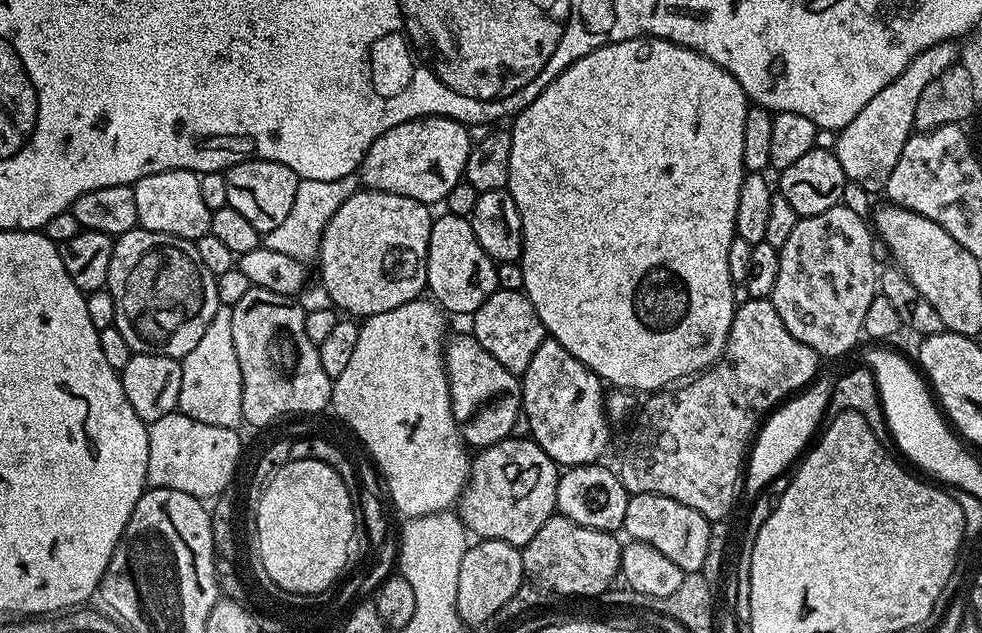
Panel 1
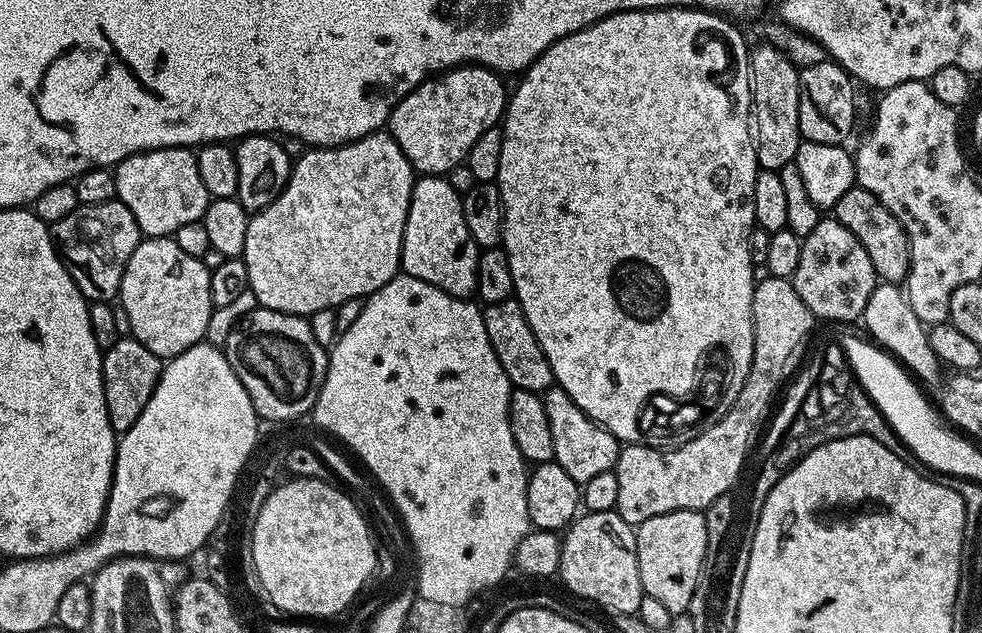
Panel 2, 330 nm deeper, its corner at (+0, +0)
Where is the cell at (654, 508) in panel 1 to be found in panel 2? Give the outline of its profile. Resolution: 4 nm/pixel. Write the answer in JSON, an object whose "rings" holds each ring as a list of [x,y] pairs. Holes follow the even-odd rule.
{"rings":[[[674,510],[670,514],[658,514],[635,525],[638,574],[642,578],[644,594],[655,598],[674,614],[689,611],[696,587],[700,584],[700,571],[707,554],[707,518],[700,510]]]}

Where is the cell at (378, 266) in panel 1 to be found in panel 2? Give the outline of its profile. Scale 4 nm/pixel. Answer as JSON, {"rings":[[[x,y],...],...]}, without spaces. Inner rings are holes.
{"rings":[[[387,130],[371,132],[369,136],[358,138],[352,144],[340,144],[336,148],[309,147],[301,153],[294,160],[292,172],[288,175],[286,186],[280,191],[278,198],[274,198],[274,202],[270,202],[270,206],[266,206],[261,212],[255,213],[248,222],[246,246],[242,259],[248,271],[249,289],[257,296],[259,307],[307,318],[313,316],[318,310],[335,309],[342,302],[367,298],[370,294],[382,290],[382,286],[386,286],[386,282],[390,282],[390,278],[394,278],[401,271],[400,255],[404,223],[406,214],[410,210],[413,183],[412,163],[406,158],[406,154],[402,154],[398,142],[394,142],[392,133]]]}

